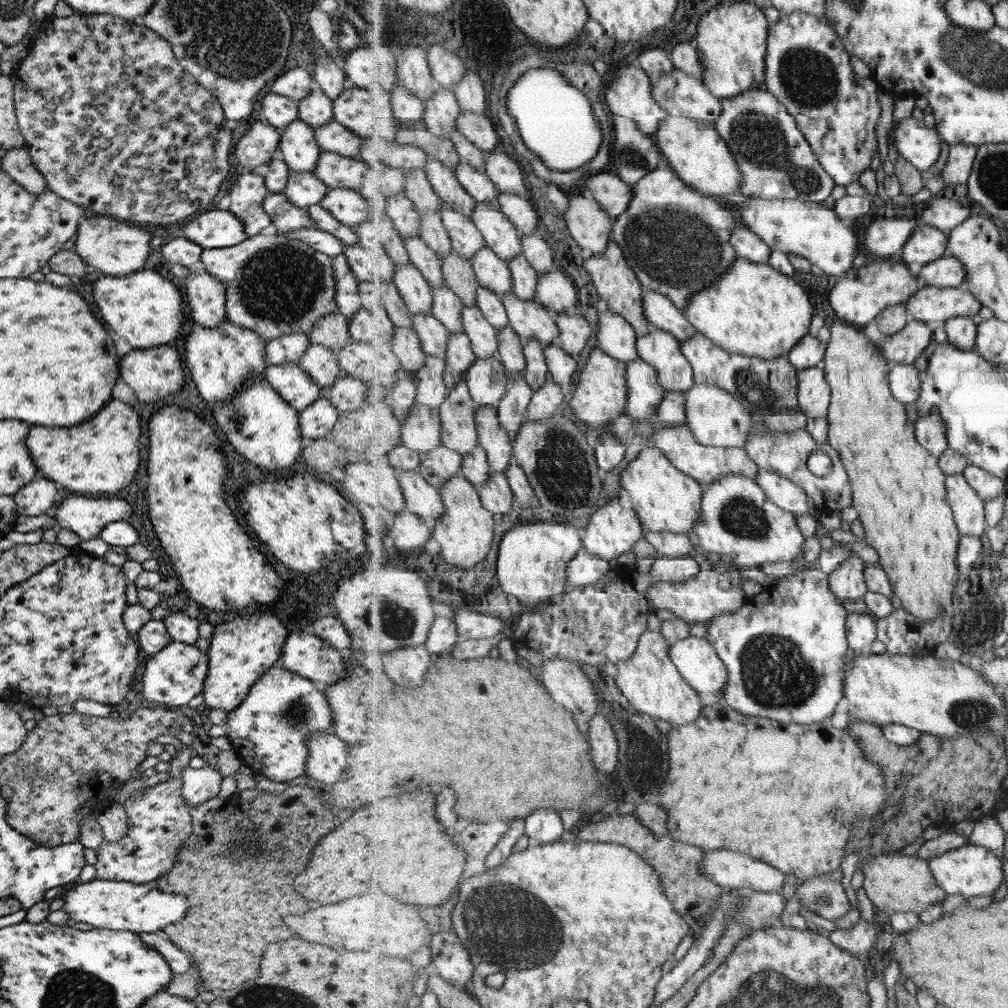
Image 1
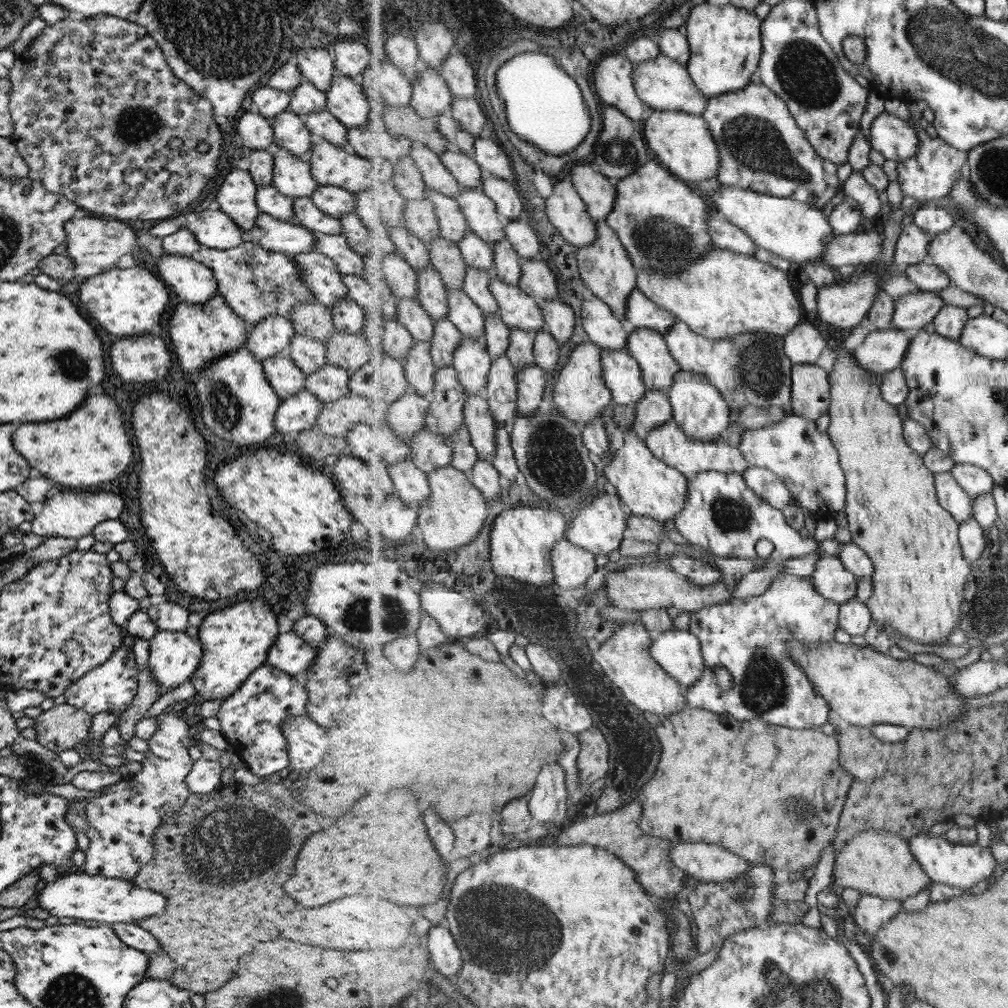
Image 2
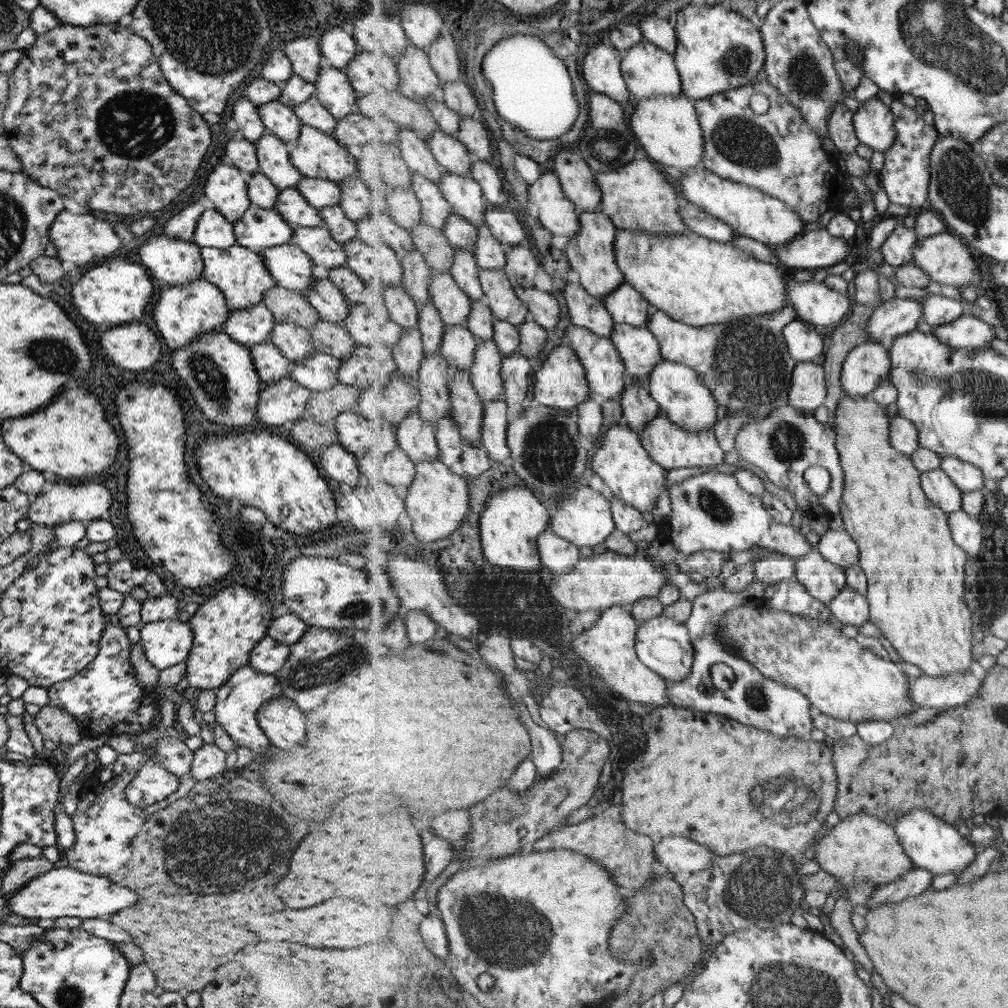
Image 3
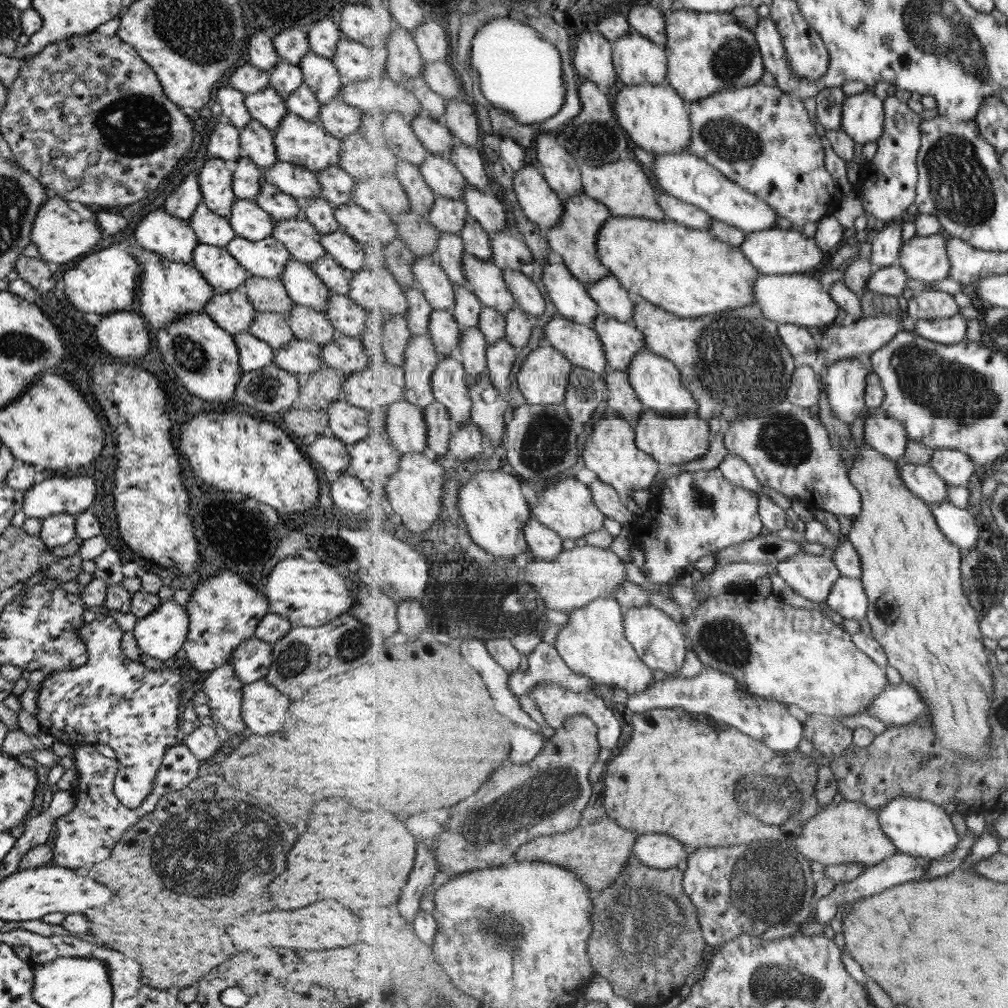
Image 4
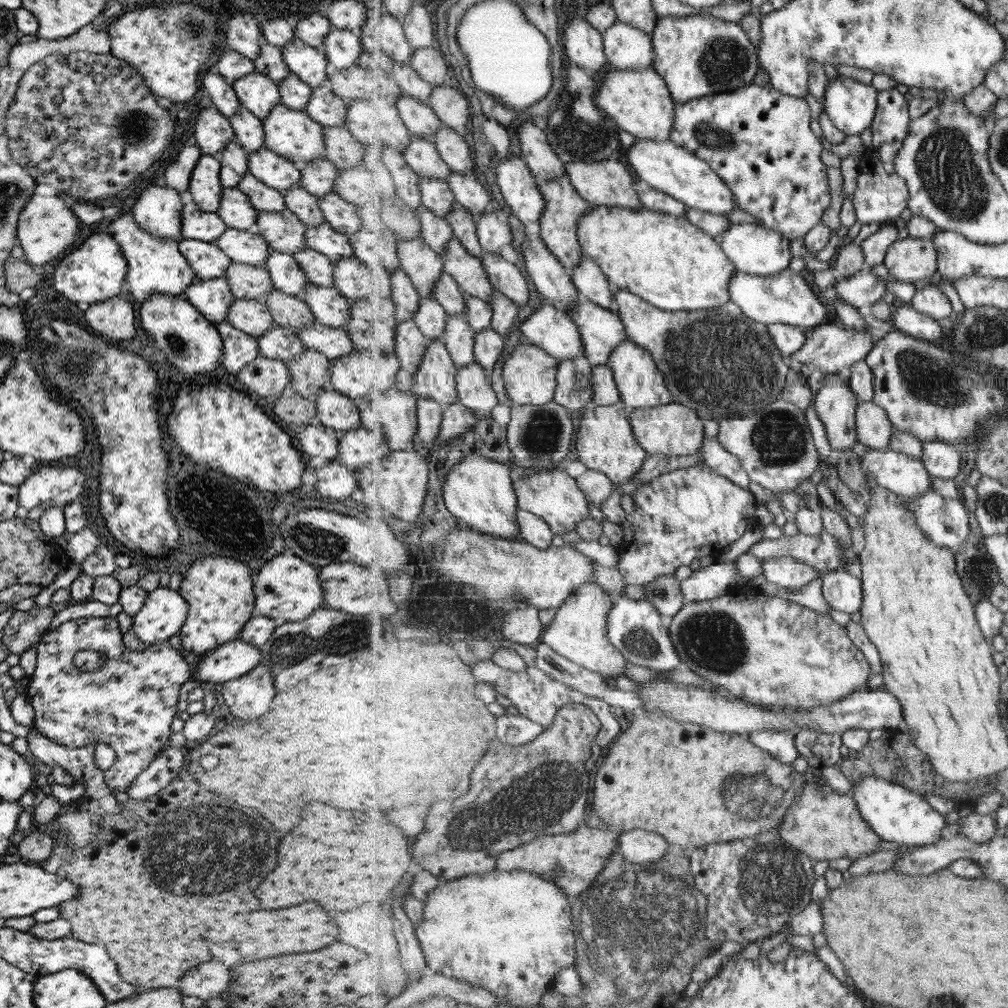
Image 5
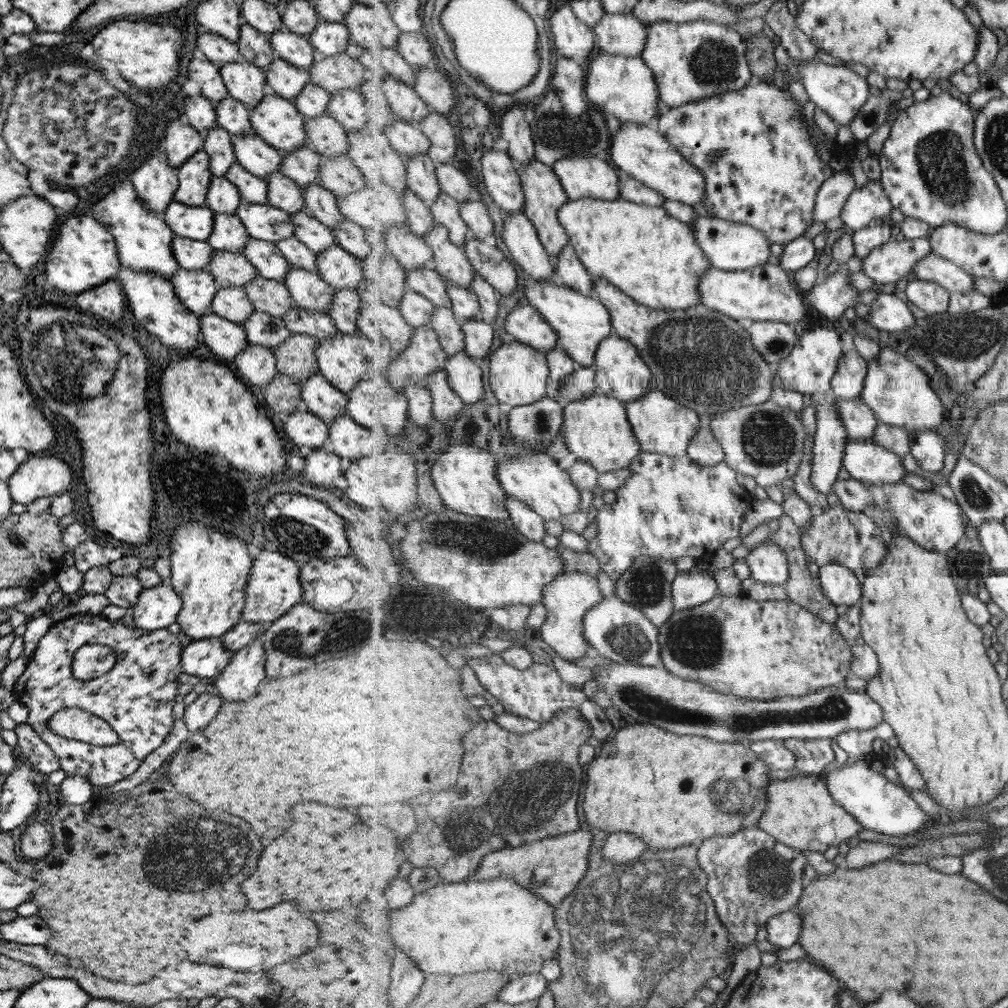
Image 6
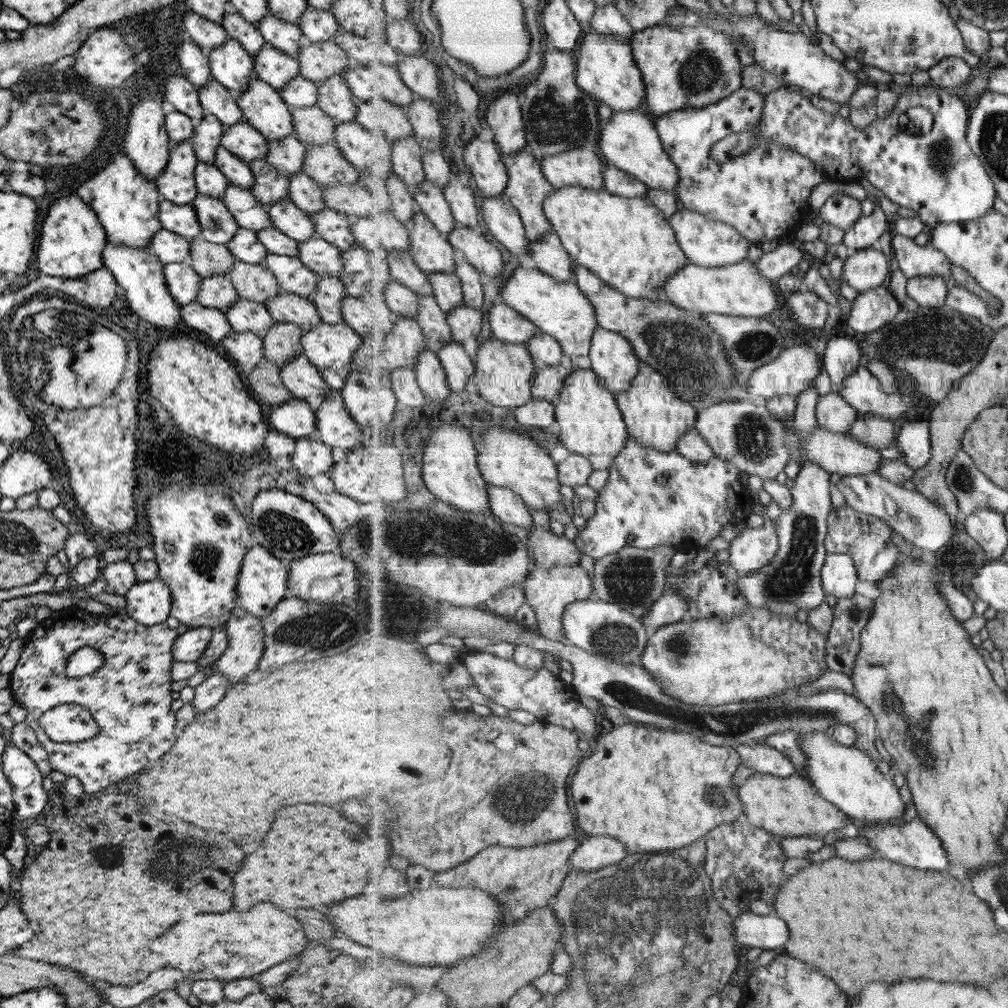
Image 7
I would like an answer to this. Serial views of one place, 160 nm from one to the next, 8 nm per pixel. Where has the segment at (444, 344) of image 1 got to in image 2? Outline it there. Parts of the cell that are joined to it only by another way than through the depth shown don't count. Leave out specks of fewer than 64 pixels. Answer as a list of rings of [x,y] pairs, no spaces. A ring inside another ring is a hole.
[[[411,298],[399,299],[397,320],[401,326],[407,327],[415,342],[433,342],[435,321],[431,319],[419,301],[411,300]]]

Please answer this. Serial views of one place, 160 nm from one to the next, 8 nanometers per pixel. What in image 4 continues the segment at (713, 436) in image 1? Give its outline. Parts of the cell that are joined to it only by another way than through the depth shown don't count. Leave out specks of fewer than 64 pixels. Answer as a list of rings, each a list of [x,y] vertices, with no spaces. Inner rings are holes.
[[[641,350],[628,368],[629,382],[633,385],[639,400],[647,407],[662,415],[684,417],[697,416],[699,406],[693,393],[682,382],[681,373],[675,363],[652,351]]]

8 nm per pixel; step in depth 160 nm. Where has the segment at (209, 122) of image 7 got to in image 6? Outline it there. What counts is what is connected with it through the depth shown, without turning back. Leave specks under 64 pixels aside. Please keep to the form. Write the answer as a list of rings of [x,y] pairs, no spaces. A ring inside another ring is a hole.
[[[219,126],[207,129],[202,149],[208,156],[208,171],[216,177],[223,177],[225,171],[236,162],[231,150],[230,134]]]

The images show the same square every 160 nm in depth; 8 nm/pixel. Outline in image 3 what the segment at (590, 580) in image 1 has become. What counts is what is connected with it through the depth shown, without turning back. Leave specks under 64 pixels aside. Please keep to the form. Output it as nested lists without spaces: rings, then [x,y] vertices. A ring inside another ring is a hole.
[[[551,527],[539,535],[537,546],[544,568],[553,574],[567,574],[581,562],[579,546],[555,534]]]

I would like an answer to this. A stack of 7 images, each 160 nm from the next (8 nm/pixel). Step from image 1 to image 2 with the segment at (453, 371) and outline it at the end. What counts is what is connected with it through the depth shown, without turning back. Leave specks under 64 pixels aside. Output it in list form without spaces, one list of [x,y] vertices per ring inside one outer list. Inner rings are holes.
[[[448,318],[435,321],[435,336],[431,343],[431,357],[436,368],[453,367],[455,352],[464,339],[462,332]]]

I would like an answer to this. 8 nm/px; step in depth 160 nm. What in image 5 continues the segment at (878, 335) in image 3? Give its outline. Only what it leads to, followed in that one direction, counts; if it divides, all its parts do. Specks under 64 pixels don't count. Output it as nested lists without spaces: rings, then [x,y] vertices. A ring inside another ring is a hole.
[[[823,324],[809,332],[813,332],[813,334],[809,334],[803,349],[793,354],[788,362],[792,370],[804,374],[804,376],[811,376],[815,370],[819,370],[825,376],[848,371],[858,362],[866,361],[867,356],[871,354],[871,350],[877,344],[873,340],[872,329],[861,332],[856,329],[839,328],[833,324]]]

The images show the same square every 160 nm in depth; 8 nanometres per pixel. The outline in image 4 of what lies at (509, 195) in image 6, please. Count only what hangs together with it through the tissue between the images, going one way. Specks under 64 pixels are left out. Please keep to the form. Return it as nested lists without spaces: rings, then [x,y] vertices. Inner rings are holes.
[[[525,165],[516,171],[512,183],[529,220],[536,222],[545,229],[559,224],[564,213],[564,201],[545,180],[544,172],[535,166]]]

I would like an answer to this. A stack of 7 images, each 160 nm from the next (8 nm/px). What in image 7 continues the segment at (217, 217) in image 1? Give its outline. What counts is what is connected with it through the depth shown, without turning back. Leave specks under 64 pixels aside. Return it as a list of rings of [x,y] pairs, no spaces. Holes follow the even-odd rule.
[[[160,199],[158,202],[157,220],[169,232],[186,239],[192,239],[200,234],[200,228],[194,208],[190,204],[176,205]]]

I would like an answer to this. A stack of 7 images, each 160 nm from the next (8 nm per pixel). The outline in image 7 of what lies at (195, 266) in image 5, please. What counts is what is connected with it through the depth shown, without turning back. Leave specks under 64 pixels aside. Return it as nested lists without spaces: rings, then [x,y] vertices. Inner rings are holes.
[[[161,227],[151,235],[148,247],[162,264],[187,261],[189,240]]]

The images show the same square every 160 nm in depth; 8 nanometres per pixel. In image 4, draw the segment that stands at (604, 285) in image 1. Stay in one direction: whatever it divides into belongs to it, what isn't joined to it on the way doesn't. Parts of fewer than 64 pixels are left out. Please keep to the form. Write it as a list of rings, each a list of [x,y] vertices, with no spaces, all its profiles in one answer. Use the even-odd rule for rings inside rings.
[[[585,193],[576,194],[563,201],[564,213],[559,224],[548,229],[547,240],[552,250],[560,254],[563,263],[569,267],[569,271],[586,285],[595,284],[601,281],[601,278],[613,276],[598,255],[598,234],[604,222],[612,215],[612,211],[608,206]]]

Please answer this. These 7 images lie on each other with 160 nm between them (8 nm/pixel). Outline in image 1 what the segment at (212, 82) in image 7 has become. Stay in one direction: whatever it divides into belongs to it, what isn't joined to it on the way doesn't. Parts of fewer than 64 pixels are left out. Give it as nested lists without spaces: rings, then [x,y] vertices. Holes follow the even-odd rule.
[[[289,172],[282,193],[299,208],[318,204],[328,188],[312,172]]]

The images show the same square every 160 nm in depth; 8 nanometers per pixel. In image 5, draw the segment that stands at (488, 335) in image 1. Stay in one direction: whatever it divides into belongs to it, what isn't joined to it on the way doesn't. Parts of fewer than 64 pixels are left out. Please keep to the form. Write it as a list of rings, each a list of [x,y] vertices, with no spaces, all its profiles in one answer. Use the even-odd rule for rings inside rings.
[[[423,236],[415,239],[399,238],[398,257],[400,266],[409,274],[423,298],[432,298],[441,274],[445,273],[444,257]]]

